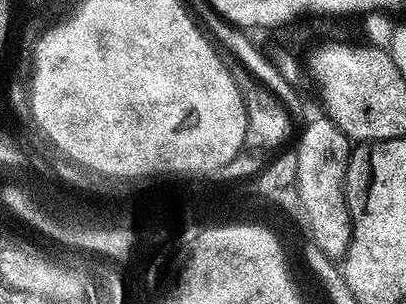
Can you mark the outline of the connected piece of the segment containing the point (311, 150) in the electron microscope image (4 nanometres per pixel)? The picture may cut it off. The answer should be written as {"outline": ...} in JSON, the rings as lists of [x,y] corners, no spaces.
{"outline":[[[330,118],[312,120],[304,128],[304,133],[299,133],[298,139],[303,148],[300,153],[300,176],[303,185],[305,205],[313,214],[313,223],[316,225],[316,235],[320,237],[320,244],[324,245],[325,254],[331,258],[343,258],[348,254],[348,247],[352,241],[352,219],[348,203],[344,197],[344,179],[348,169],[350,155],[350,141],[335,122]]]}

